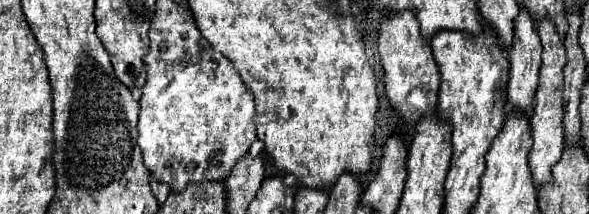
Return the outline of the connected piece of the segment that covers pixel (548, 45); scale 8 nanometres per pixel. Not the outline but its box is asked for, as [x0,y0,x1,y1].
[528,18,566,186]

